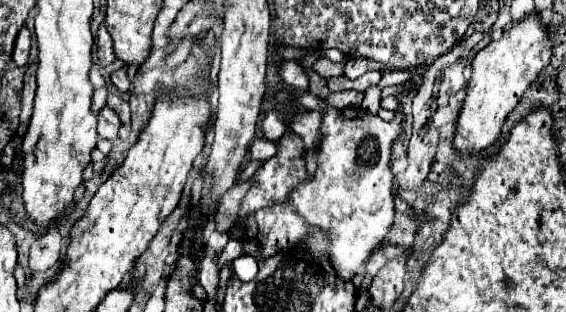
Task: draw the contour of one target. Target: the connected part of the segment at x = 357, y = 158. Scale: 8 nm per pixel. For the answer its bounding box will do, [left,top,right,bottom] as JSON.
[256,92,402,280]

